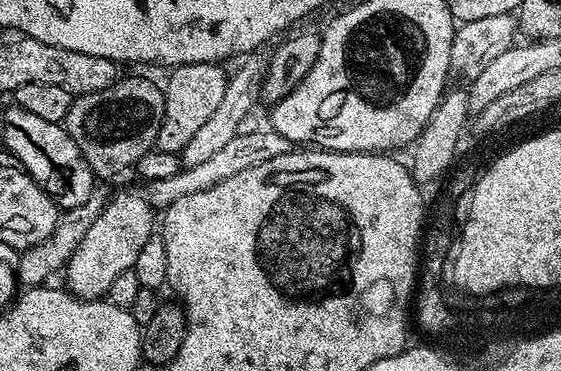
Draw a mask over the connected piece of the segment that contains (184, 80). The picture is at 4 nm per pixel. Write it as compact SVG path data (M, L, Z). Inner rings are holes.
M220 63L215 64L178 64L169 76L169 85L164 85L165 109L163 122L159 126L156 147L162 152L180 153L187 142L203 125L207 118L215 114L219 102L223 102L223 94L229 85L227 72Z

